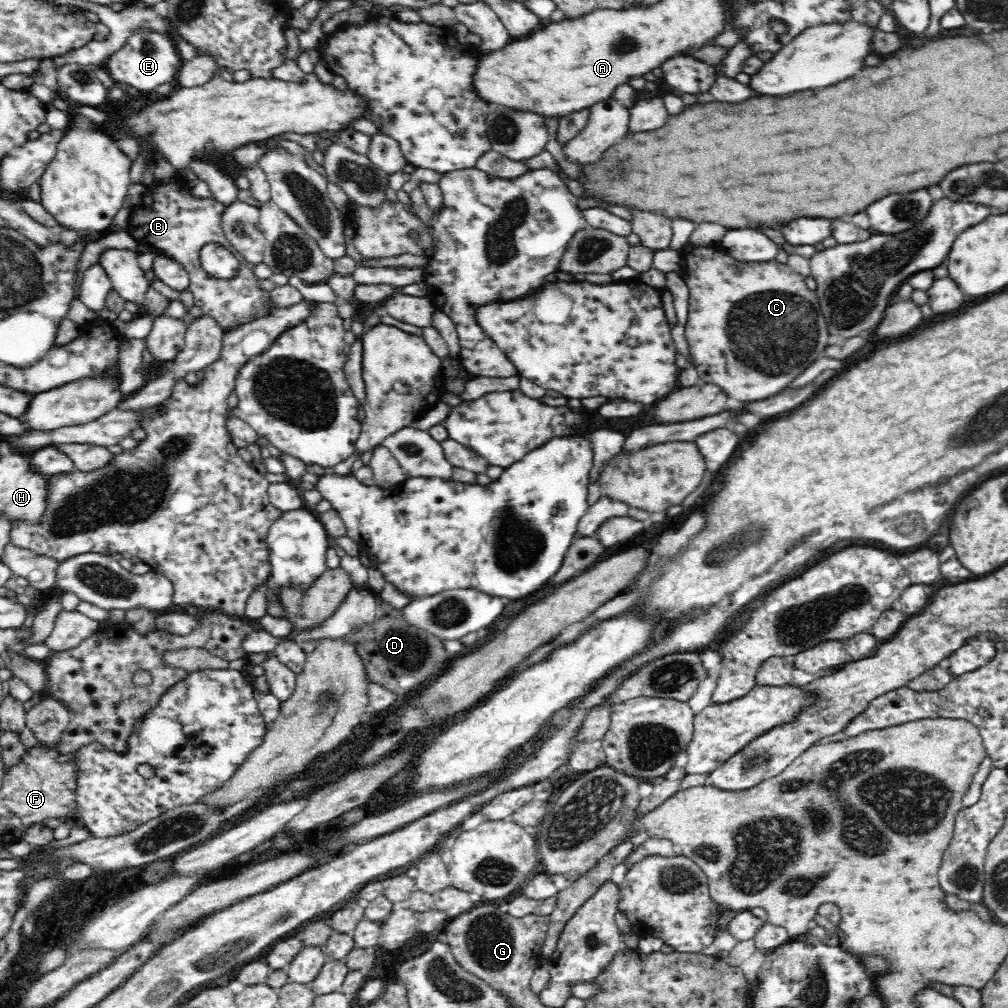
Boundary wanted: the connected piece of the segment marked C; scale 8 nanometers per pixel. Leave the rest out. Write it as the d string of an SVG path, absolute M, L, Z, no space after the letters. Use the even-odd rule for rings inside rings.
M688 243L682 250L683 256L686 258L686 263L682 266L681 274L683 280L688 284L690 289L690 303L689 303L689 316L685 324L685 337L688 342L690 359L693 360L694 368L699 373L701 383L712 384L720 386L720 390L740 402L752 402L770 398L778 394L814 360L814 350L816 352L823 352L825 346L828 344L828 336L830 332L827 328L825 316L818 305L816 293L809 288L806 288L804 276L800 276L786 264L780 264L776 260L772 262L762 262L762 264L744 264L744 262L736 262L734 257L728 257L724 250L716 247L713 248L699 248L694 247L694 243Z

